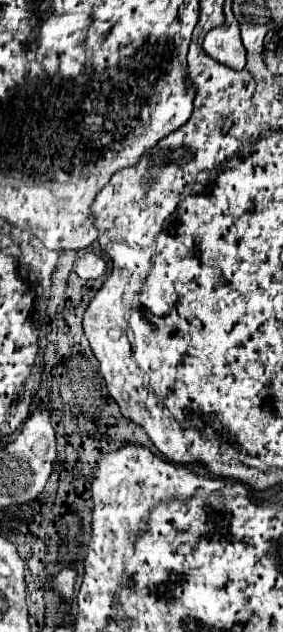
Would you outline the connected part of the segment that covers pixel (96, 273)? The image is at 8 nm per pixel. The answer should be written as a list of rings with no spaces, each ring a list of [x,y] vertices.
[[[94,252],[84,254],[82,258],[76,260],[76,274],[84,280],[102,278],[106,274],[106,262],[100,256],[96,256]]]

